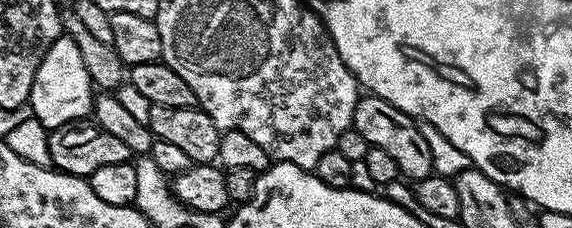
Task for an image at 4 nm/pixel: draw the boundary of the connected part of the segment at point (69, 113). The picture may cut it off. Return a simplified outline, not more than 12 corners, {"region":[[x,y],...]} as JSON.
{"region":[[67,34],[50,46],[30,103],[46,129],[93,111],[94,85]]}

